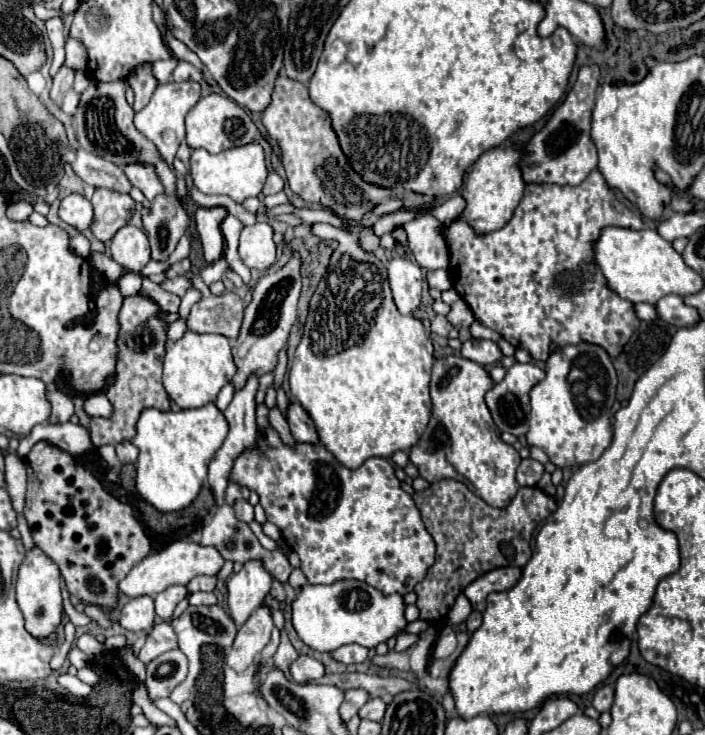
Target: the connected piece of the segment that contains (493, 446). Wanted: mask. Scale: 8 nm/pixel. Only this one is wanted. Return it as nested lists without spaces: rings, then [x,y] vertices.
[[[456,354],[438,358],[432,366],[430,418],[436,418],[436,422],[444,426],[444,434],[448,434],[448,466],[452,466],[452,470],[472,486],[476,496],[484,498],[490,506],[504,508],[520,488],[514,476],[522,458],[510,444],[502,442],[500,430],[496,430],[496,424],[492,422],[484,402],[484,394],[492,386],[494,382],[484,366]]]

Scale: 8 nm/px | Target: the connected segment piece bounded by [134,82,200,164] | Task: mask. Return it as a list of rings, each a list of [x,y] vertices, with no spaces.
[[[168,82],[168,84],[162,84],[156,88],[150,104],[136,114],[134,118],[134,126],[138,132],[142,132],[150,142],[156,144],[156,148],[160,150],[160,154],[164,156],[164,160],[168,164],[172,164],[174,160],[174,154],[180,146],[180,142],[184,140],[184,118],[188,114],[188,110],[200,100],[200,84],[196,82]]]

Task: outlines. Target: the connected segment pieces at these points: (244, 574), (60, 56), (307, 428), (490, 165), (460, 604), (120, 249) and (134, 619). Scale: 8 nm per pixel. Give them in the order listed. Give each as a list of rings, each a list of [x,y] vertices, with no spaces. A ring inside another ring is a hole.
[[[260,560],[244,562],[238,574],[228,580],[228,612],[236,624],[248,620],[248,616],[262,604],[264,596],[270,592],[272,576],[262,566]]]
[[[62,18],[46,20],[46,30],[48,30],[50,42],[52,42],[52,48],[54,48],[54,62],[52,62],[50,74],[54,74],[62,66],[62,62],[64,62],[64,42],[66,42],[66,38],[62,34],[62,28],[64,28]]]
[[[292,404],[290,406],[290,410],[288,410],[288,424],[290,424],[292,436],[298,442],[306,442],[306,444],[318,444],[320,442],[314,422],[308,418],[308,414],[304,412],[304,408],[300,404]]]
[[[500,146],[484,152],[478,162],[474,162],[472,170],[466,174],[466,184],[462,188],[462,198],[466,200],[466,208],[460,218],[474,228],[476,234],[488,234],[502,228],[514,214],[522,192],[524,180],[518,168],[524,152],[516,146]]]
[[[460,594],[456,598],[450,614],[448,614],[448,624],[460,624],[460,622],[464,622],[470,616],[470,612],[472,612],[472,608],[470,608],[468,598],[464,594]]]
[[[130,224],[122,226],[114,234],[110,242],[110,250],[112,250],[112,258],[120,266],[132,272],[140,272],[150,262],[150,246],[144,230]]]
[[[138,596],[132,598],[122,610],[118,624],[126,630],[138,632],[138,630],[150,630],[156,622],[154,614],[154,600],[150,596]]]

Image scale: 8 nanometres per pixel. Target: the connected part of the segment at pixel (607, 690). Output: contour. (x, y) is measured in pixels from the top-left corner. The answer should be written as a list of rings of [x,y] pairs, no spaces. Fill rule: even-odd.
[[[600,686],[596,692],[594,692],[594,700],[592,700],[592,706],[598,710],[598,712],[610,712],[610,706],[614,702],[614,688],[612,686]]]

